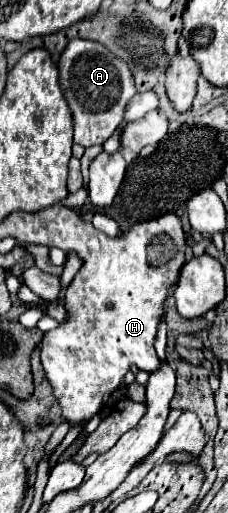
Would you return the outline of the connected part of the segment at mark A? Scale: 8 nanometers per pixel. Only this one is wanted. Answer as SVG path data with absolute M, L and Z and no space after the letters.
M71 39L59 59L59 81L73 113L75 143L83 147L103 145L123 123L125 105L135 95L133 75L119 57L89 39Z

